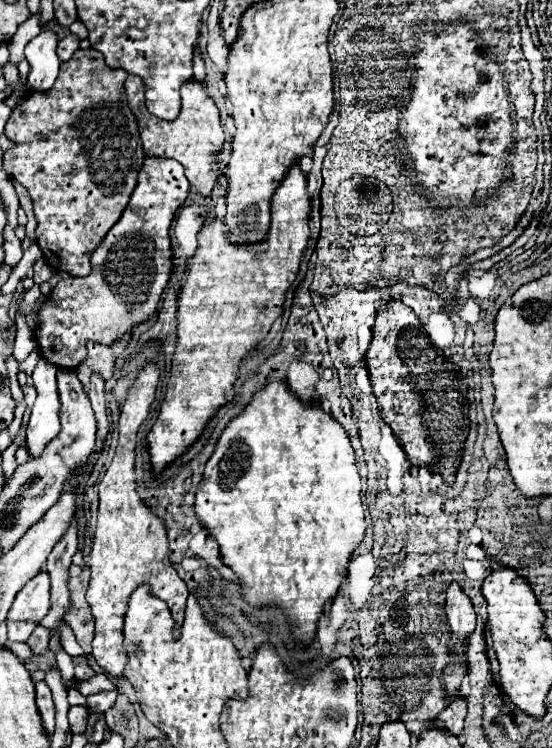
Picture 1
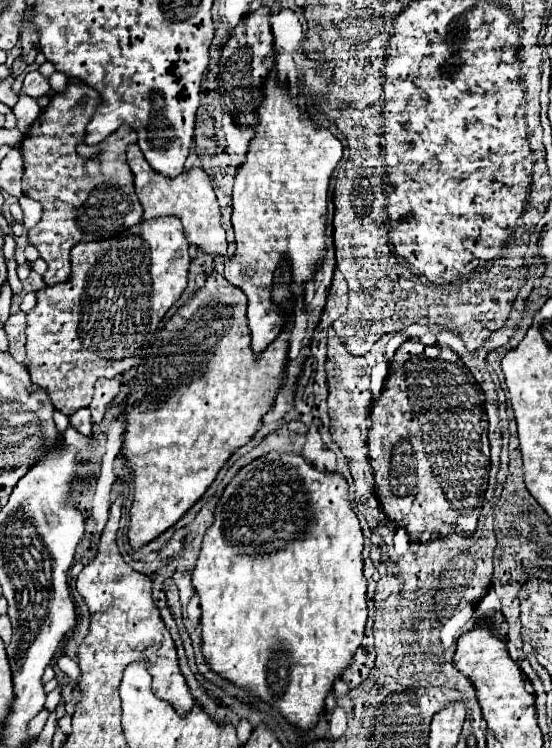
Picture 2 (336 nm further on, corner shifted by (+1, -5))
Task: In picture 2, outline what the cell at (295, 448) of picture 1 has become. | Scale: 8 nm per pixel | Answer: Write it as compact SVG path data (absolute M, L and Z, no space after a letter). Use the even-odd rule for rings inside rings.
M270 452L248 466L244 466L236 478L224 490L218 506L214 524L206 530L202 552L198 564L192 572L192 586L200 598L202 608L202 656L208 662L208 668L222 676L224 680L248 690L252 696L260 698L262 702L270 704L278 710L290 724L296 726L298 732L308 732L318 724L318 716L324 710L326 696L332 692L336 678L342 678L346 668L352 664L352 658L364 638L366 626L366 578L362 574L362 550L364 550L364 536L356 514L348 502L348 484L336 472L320 472L304 462L302 456L296 454L278 454Z

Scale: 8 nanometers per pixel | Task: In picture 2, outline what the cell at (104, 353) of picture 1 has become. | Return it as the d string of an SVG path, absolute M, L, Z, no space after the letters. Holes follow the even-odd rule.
M100 378L94 386L94 396L92 396L92 404L90 404L90 412L92 412L92 422L100 424L104 418L106 408L112 404L112 400L118 396L120 390L120 382L118 380L110 380L110 378Z

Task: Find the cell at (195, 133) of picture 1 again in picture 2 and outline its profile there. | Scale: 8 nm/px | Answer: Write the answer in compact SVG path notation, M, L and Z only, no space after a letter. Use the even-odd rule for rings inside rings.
M136 144L128 146L128 158L126 158L132 174L134 174L134 190L136 196L144 208L142 220L152 218L164 218L164 216L176 216L182 220L184 234L192 246L202 250L210 256L224 256L226 254L226 234L220 224L220 208L214 196L212 178L202 168L192 168L176 178L164 178L156 174L150 164L144 160L140 148Z

